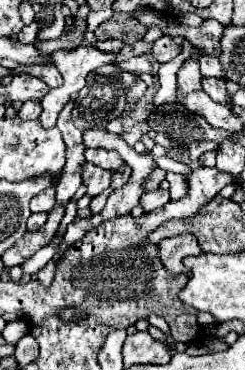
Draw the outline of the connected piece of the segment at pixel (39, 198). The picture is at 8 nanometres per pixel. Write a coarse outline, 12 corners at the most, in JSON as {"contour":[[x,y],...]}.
{"contour":[[55,189],[37,193],[31,212],[48,213],[55,205]]}

